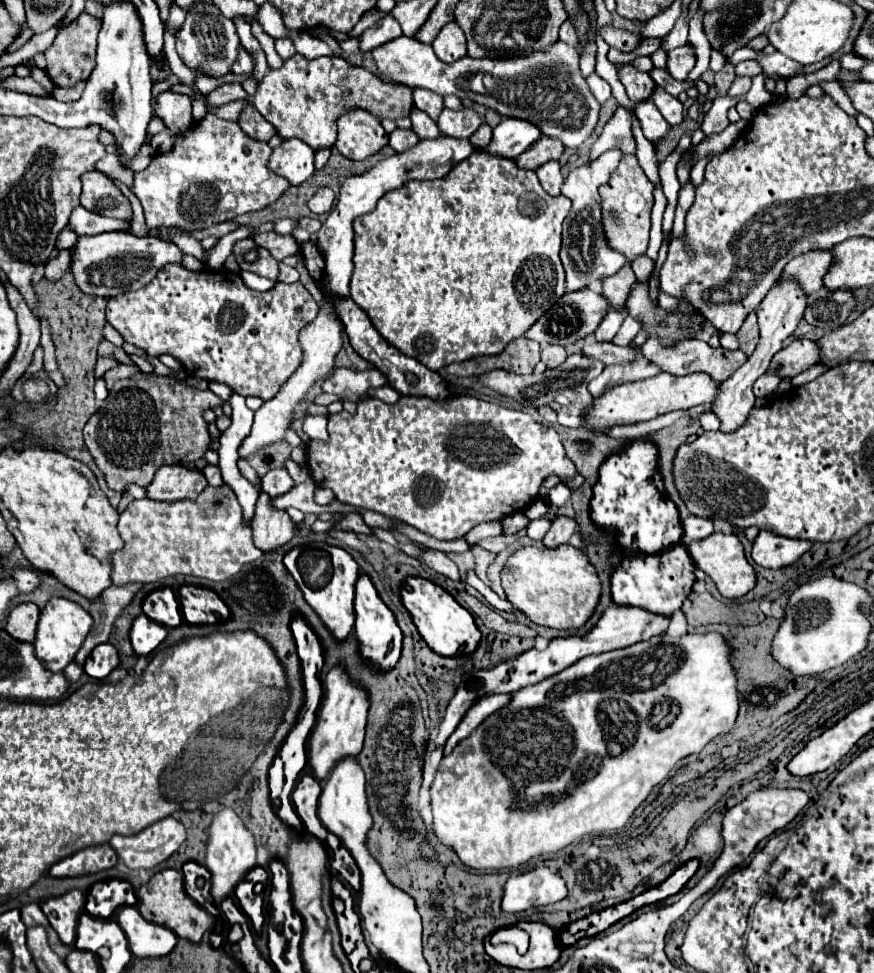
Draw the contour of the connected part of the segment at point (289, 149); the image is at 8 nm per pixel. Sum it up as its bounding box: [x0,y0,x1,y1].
[270,139,314,185]

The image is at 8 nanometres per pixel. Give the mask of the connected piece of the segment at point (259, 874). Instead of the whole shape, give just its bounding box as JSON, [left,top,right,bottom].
[236,867,268,935]

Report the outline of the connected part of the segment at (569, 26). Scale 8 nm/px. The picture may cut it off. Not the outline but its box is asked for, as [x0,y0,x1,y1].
[560,19,580,47]

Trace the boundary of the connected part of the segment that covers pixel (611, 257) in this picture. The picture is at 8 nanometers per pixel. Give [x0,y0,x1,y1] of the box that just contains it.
[560,149,626,293]

